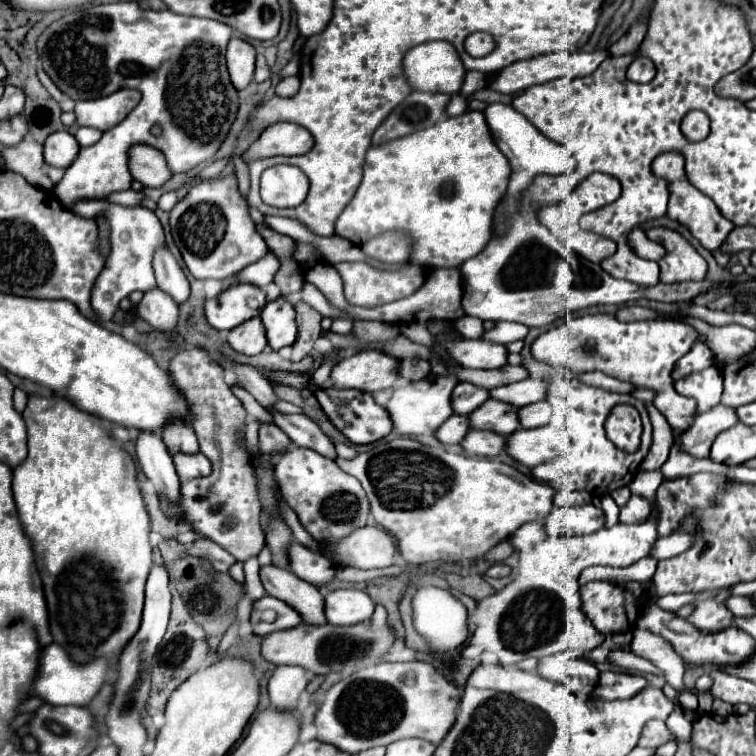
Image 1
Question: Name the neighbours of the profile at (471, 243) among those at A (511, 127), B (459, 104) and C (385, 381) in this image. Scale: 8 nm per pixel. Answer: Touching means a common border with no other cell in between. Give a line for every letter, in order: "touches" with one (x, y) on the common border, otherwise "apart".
A: touches (499, 150)
B: touches (457, 115)
C: touches (371, 349)

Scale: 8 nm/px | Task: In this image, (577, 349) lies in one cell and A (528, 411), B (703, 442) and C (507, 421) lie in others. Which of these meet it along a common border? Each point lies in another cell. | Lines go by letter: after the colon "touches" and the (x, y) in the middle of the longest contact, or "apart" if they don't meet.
A: apart
B: touches (688, 427)
C: apart

